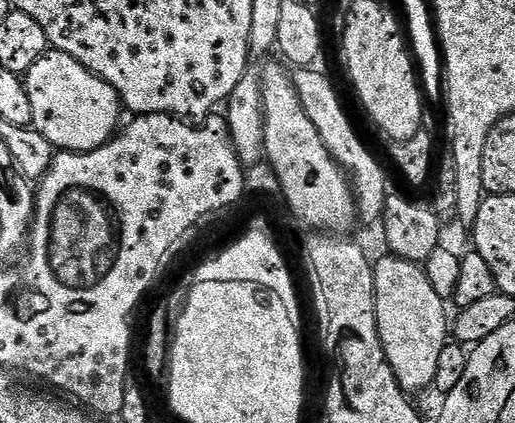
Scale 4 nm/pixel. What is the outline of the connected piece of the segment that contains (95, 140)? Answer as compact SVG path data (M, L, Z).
M48 49L25 75L25 85L31 105L30 125L60 151L96 150L120 129L119 93L65 52Z

